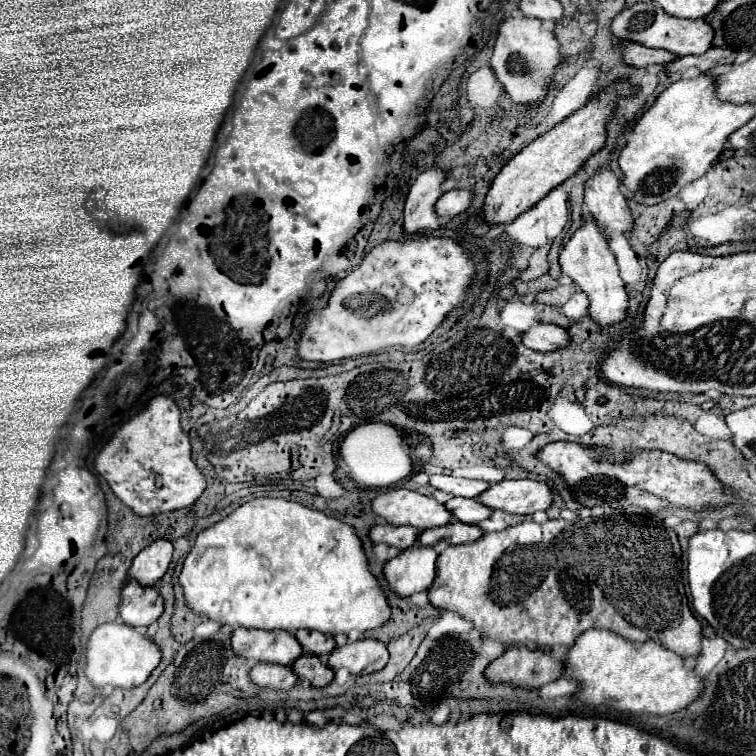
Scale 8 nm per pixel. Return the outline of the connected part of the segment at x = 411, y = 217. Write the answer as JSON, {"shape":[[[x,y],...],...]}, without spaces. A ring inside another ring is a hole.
{"shape":[[[429,168],[417,176],[415,184],[409,188],[403,206],[403,234],[431,234],[439,228],[437,216],[433,212],[433,204],[441,196],[441,182],[445,174],[439,168]]]}

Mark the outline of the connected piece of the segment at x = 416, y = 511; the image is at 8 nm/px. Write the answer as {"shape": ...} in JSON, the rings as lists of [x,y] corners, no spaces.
{"shape":[[[387,490],[371,502],[371,510],[391,526],[413,526],[419,530],[443,526],[451,520],[443,504],[411,490]]]}

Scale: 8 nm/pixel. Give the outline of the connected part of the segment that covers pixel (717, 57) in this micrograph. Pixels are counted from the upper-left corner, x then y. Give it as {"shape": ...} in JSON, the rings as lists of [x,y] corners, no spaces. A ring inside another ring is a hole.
{"shape":[[[709,48],[707,52],[699,54],[699,56],[683,56],[677,58],[673,64],[663,64],[663,70],[667,72],[679,72],[679,70],[687,70],[687,68],[699,68],[701,72],[707,72],[715,66],[727,66],[735,60],[735,52],[727,50],[727,48]]]}

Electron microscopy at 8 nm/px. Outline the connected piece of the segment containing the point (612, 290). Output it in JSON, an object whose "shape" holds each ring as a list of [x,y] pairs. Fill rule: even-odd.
{"shape":[[[583,214],[583,226],[577,228],[577,232],[573,232],[569,242],[563,246],[559,264],[563,274],[567,274],[589,296],[589,302],[591,302],[589,314],[597,324],[607,326],[625,318],[627,294],[623,288],[623,280],[619,276],[617,260],[609,250],[603,228],[599,228],[599,224],[589,214]]]}

